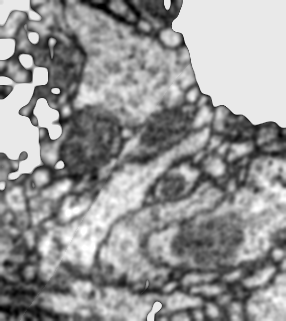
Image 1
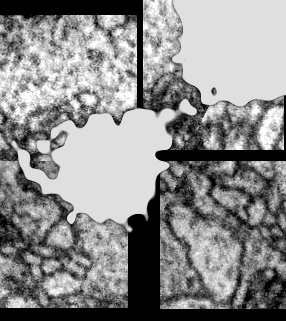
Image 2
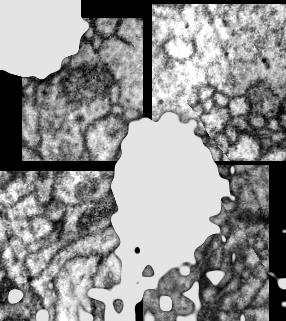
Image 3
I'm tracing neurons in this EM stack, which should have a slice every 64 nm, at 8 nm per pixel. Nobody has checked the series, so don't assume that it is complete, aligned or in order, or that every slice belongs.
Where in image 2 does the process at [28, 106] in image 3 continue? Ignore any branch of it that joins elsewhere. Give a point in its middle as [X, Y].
[268, 131]

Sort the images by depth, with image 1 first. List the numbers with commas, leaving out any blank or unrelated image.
1, 2, 3

